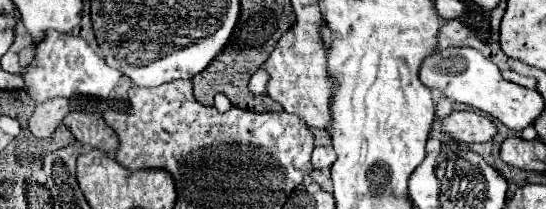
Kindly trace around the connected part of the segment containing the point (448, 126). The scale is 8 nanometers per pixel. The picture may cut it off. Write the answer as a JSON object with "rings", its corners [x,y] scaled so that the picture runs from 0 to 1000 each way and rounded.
{"rings":[[[868,526],[828,536],[817,565],[810,565],[802,593],[806,632],[821,641],[835,679],[853,679],[853,689],[894,679],[908,641],[908,593],[897,565],[872,545]]]}

